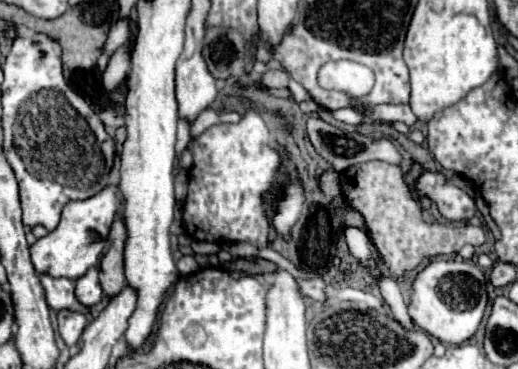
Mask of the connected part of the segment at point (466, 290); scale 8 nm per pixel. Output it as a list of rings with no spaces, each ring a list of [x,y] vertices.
[[[434,260],[430,262],[412,284],[410,318],[426,334],[444,344],[462,344],[472,338],[482,322],[488,304],[486,276],[468,260]]]

